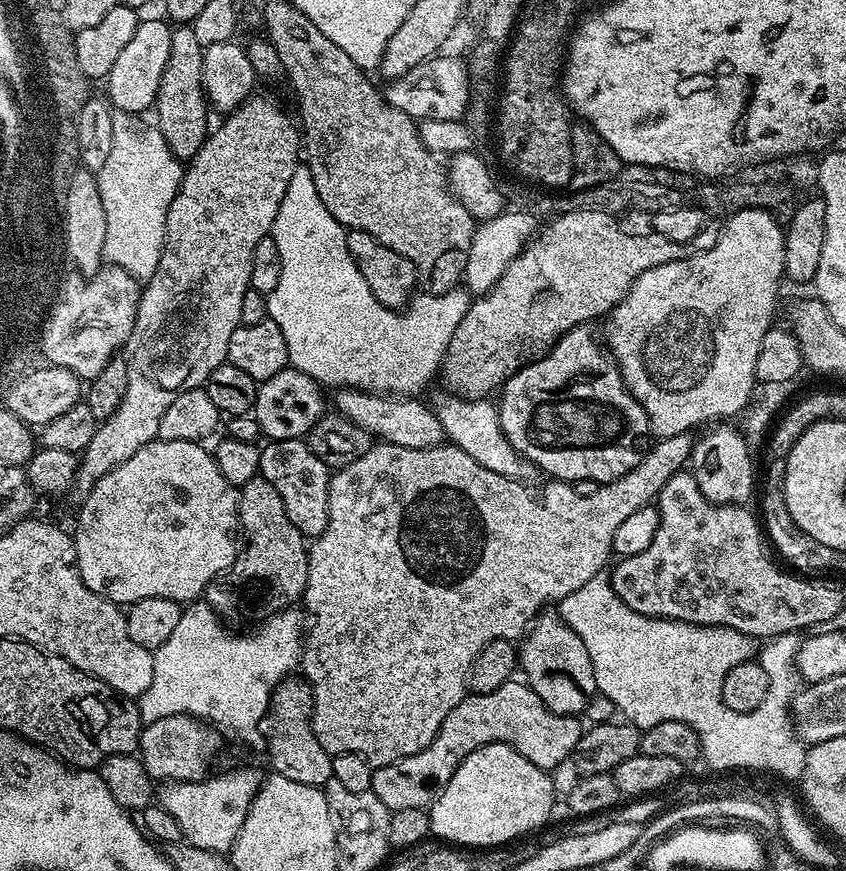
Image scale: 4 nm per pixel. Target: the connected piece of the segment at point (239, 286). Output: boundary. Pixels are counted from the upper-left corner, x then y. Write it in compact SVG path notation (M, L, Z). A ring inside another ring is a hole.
M259 94L249 96L235 112L225 115L223 120L224 125L217 132L215 129L209 135L208 139L204 141L203 146L198 150L198 154L194 154L194 158L187 161L186 167L184 168L184 179L180 181L180 188L176 192L174 202L170 202L170 210L166 214L164 249L162 250L160 261L154 270L154 274L146 282L146 287L140 293L140 302L138 304L136 321L134 322L134 330L128 339L126 351L122 356L126 362L126 394L122 398L118 410L110 418L99 421L94 438L90 438L90 446L86 446L82 455L79 457L76 465L76 477L73 478L70 489L70 496L73 496L76 502L85 500L90 494L90 490L94 490L97 482L106 474L110 474L110 470L114 470L119 464L126 462L126 458L138 454L138 450L142 450L142 446L146 446L150 441L157 439L156 427L158 426L158 422L162 418L162 414L166 414L166 410L170 410L174 398L186 390L194 390L195 388L207 385L208 380L212 376L212 372L219 364L225 363L228 359L230 334L234 334L234 330L241 325L242 298L246 298L246 294L250 290L250 266L254 258L254 246L258 246L258 242L262 242L262 238L271 233L272 223L278 214L278 206L282 206L282 194L286 194L286 186L290 186L290 178L294 174L294 170L301 163L302 132L298 127L297 121L295 124L288 117L287 110L274 97L259 96Z

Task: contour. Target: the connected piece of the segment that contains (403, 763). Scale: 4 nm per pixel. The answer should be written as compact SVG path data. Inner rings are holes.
M513 678L507 684L498 686L498 690L493 692L481 692L465 696L462 702L458 702L458 706L454 706L454 710L450 710L450 714L446 714L446 722L442 722L442 726L436 731L436 737L434 742L430 742L430 746L426 746L421 752L410 758L398 758L398 762L379 765L373 771L376 773L372 776L370 791L378 798L382 798L382 806L386 806L391 813L398 810L410 810L411 808L427 809L432 801L438 799L440 791L446 786L446 782L450 782L454 770L458 770L458 766L463 760L471 752L487 744L505 744L513 748L518 754L522 754L522 758L534 762L534 766L553 770L552 768L558 767L563 760L567 761L576 751L582 735L580 722L577 717L563 716L557 712L552 712L544 705L542 698L538 698L538 694L534 694L532 687Z

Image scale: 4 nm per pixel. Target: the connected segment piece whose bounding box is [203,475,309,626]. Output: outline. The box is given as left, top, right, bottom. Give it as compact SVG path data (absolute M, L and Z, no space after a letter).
M262 475L239 485L242 547L236 561L204 587L203 599L216 611L225 625L256 626L303 597L308 577L306 537L290 522L278 490Z

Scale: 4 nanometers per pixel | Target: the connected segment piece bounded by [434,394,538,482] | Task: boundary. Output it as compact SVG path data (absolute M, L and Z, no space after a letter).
M443 395L434 403L434 411L451 443L470 454L474 462L486 466L486 470L494 470L494 474L502 474L506 478L521 482L532 482L532 479L538 476L536 465L529 462L525 456L519 456L514 446L510 446L510 442L504 437L500 409L491 399L464 400L461 396Z

